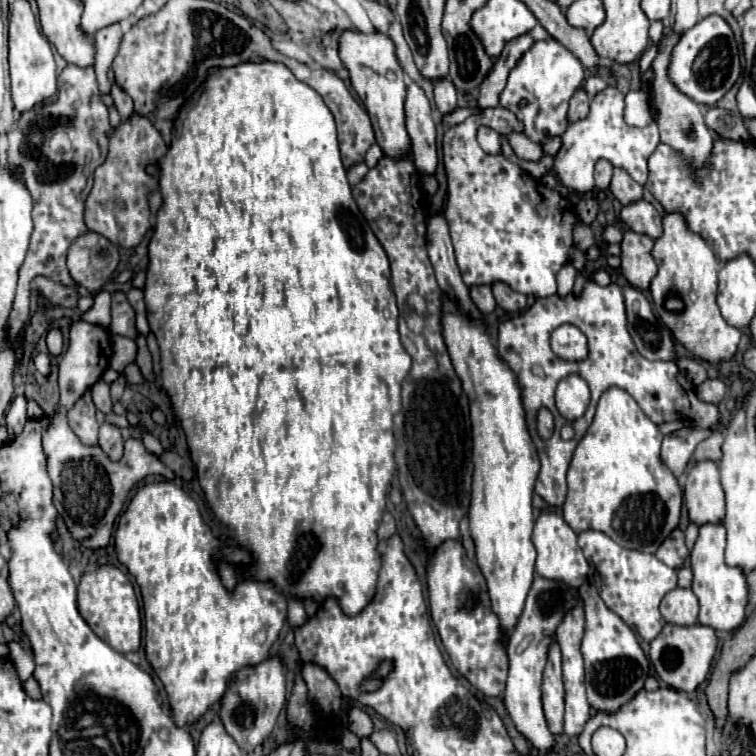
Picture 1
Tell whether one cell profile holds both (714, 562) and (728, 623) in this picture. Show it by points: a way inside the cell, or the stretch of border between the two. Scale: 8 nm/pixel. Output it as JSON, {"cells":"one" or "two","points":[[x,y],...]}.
{"cells":"one","points":[[712,572],[718,602]]}

